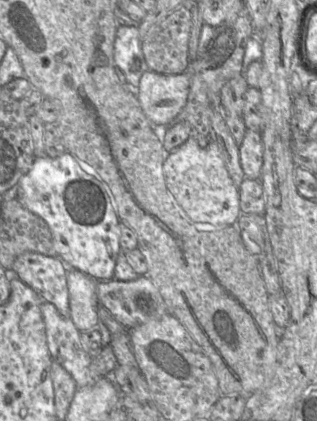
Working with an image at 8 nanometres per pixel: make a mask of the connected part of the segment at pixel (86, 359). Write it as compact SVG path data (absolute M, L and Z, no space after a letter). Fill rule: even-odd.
M41 301L46 342L51 358L74 378L78 388L94 384L99 378L91 371L92 357L84 350L80 331L70 318L62 316L48 301Z

